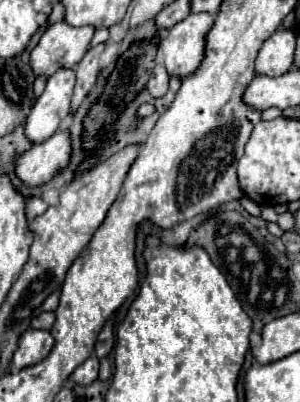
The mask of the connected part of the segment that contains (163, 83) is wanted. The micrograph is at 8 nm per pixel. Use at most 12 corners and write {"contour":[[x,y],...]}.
{"contour":[[156,65],[148,81],[154,99],[168,91],[168,71]]}

